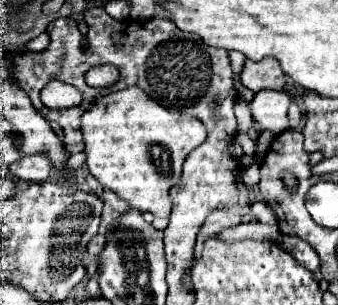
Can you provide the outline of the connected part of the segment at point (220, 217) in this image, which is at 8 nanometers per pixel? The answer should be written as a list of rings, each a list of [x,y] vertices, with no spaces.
[[[219,211],[219,213],[211,213],[209,219],[203,223],[199,235],[197,235],[197,243],[195,243],[195,259],[193,259],[193,263],[197,263],[197,259],[201,257],[203,245],[205,245],[205,241],[207,241],[211,235],[219,233],[219,231],[225,229],[225,227],[233,227],[233,225],[239,225],[239,223],[241,223],[241,217],[239,217],[239,215],[221,213],[221,211]]]

